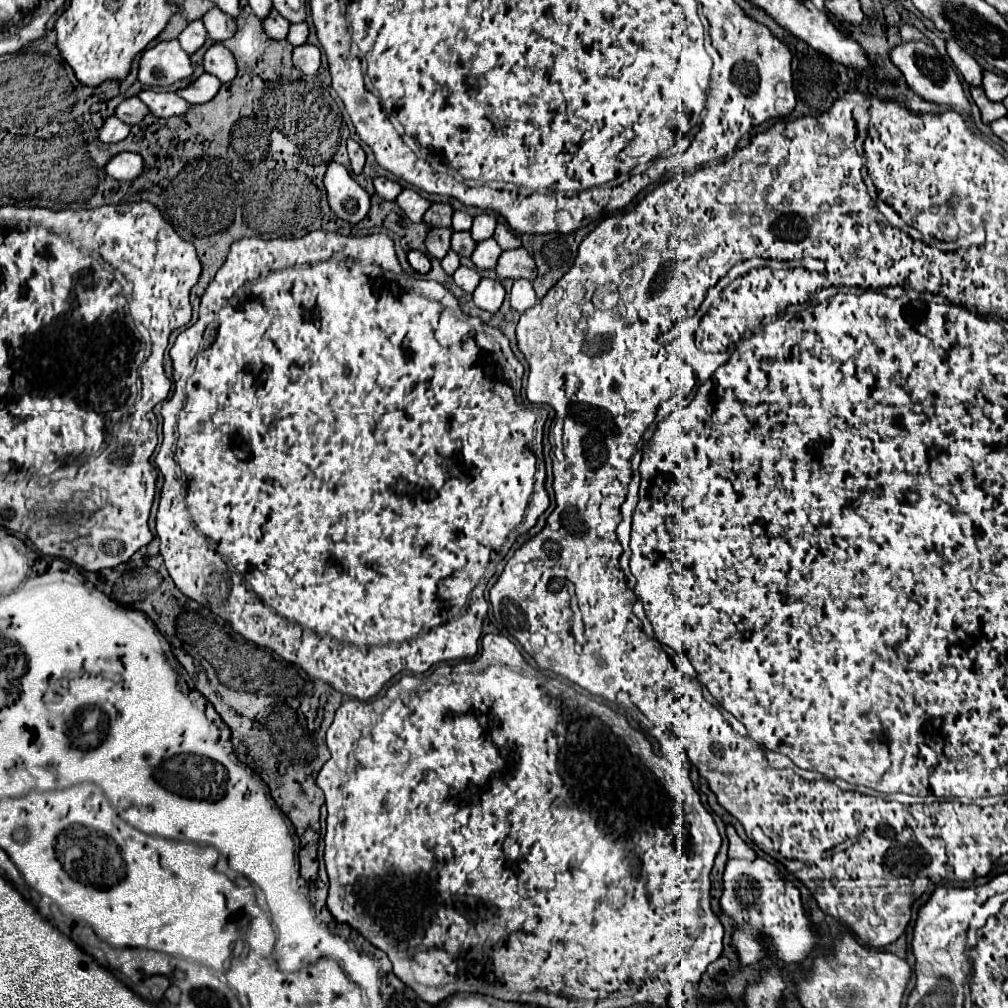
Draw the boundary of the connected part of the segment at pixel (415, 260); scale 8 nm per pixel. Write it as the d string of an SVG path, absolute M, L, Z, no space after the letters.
M411 250L411 252L409 252L409 264L411 264L419 274L427 274L427 272L431 270L429 258L427 258L423 252L419 252L419 250Z

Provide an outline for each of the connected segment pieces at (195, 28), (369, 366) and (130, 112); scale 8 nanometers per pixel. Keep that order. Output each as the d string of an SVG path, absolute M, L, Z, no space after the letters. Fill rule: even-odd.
M201 20L191 22L179 36L179 42L187 54L195 54L207 40L207 30Z
M315 230L297 240L243 238L239 242L233 242L225 264L219 268L217 276L201 298L199 322L195 322L177 337L170 350L170 357L175 391L173 398L163 402L161 406L163 442L154 460L155 466L165 478L157 512L157 536L161 540L161 556L165 560L165 566L173 582L185 596L231 622L235 632L239 632L247 640L277 652L287 662L301 666L311 678L325 680L335 690L357 700L373 698L383 688L383 684L399 672L409 670L423 674L433 664L457 658L473 658L477 654L481 626L487 614L487 602L471 602L465 614L459 614L463 612L469 594L477 588L477 582L487 572L491 560L499 552L506 555L517 537L527 534L550 505L545 489L545 463L540 460L537 465L535 460L539 452L543 452L537 420L545 418L545 409L535 406L525 408L517 404L513 389L522 388L524 367L509 348L509 340L503 332L483 324L477 318L469 318L457 304L457 298L439 282L407 276L397 260L393 240L387 234L353 238L341 236L337 232ZM209 544L229 564L233 564L239 574L231 570Z
M137 96L123 100L123 102L119 104L117 112L115 112L115 116L117 116L119 120L123 120L123 122L127 122L127 124L131 124L131 126L137 124L137 122L141 122L147 114L151 114L151 110L149 110Z

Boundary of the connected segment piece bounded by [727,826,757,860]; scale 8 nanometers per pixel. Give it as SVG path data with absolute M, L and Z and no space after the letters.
M727 826L727 838L729 838L729 858L747 858L747 860L757 858L755 850L739 838L733 826Z

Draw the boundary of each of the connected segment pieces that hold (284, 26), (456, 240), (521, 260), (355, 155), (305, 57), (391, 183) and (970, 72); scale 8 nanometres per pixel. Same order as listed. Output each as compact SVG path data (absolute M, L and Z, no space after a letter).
M273 10L273 12L263 20L265 32L267 32L271 38L275 38L275 40L285 40L287 34L289 34L289 26L291 26L291 24L289 24L277 10Z
M453 232L453 240L451 240L451 248L459 254L459 256L471 256L475 250L477 242L473 242L469 232Z
M515 248L515 250L501 254L495 270L497 270L499 278L513 278L513 280L525 278L525 280L533 282L537 266L525 248Z
M351 138L347 142L347 150L349 150L349 160L351 160L351 168L355 174L361 174L363 172L363 166L365 166L365 152L363 148Z
M313 44L297 46L293 52L293 64L303 72L303 74L317 74L321 70L321 50Z
M375 178L375 190L381 198L385 200L395 200L399 194L401 194L401 184L395 182L395 180L389 180L389 178Z
M955 40L947 42L947 54L951 56L951 60L955 62L957 70L963 74L965 82L971 86L981 86L981 78L983 78L983 68L977 64L977 60L973 56L969 56Z

